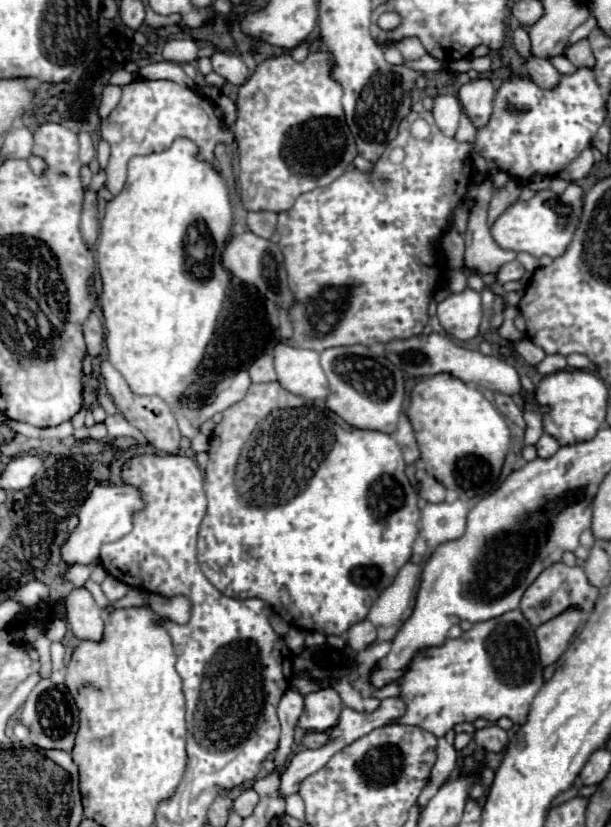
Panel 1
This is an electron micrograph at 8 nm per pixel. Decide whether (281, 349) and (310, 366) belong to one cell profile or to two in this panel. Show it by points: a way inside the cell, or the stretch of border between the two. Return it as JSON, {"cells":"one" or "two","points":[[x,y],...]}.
{"cells":"one","points":[[308,369]]}

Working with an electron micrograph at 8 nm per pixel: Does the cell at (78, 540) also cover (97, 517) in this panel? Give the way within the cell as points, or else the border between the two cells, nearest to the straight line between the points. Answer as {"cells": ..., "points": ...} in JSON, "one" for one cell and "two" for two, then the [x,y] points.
{"cells":"one","points":[[94,530]]}

